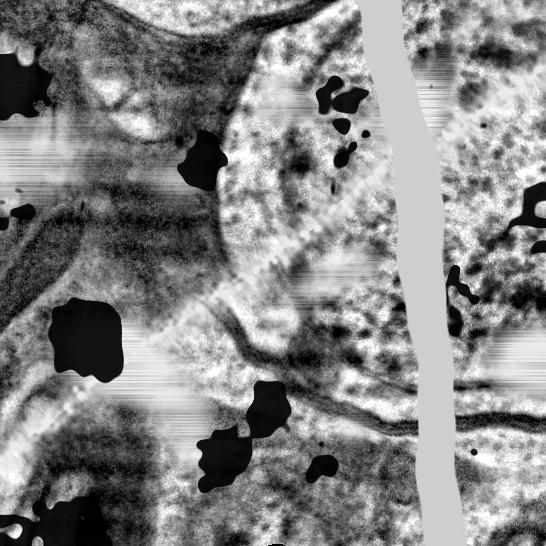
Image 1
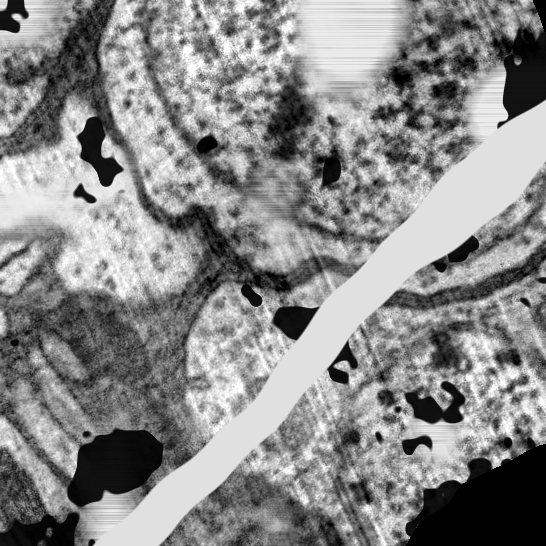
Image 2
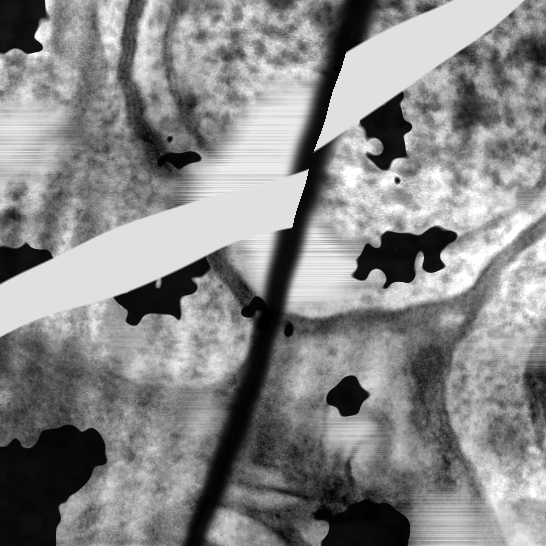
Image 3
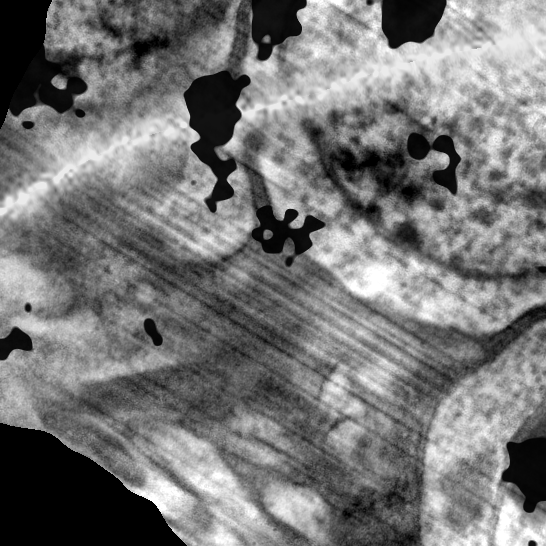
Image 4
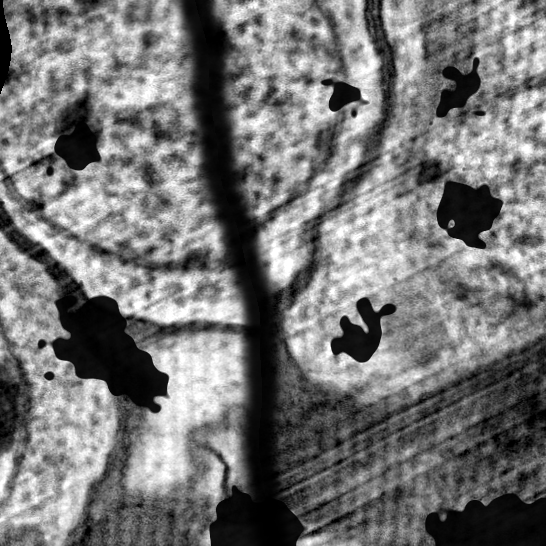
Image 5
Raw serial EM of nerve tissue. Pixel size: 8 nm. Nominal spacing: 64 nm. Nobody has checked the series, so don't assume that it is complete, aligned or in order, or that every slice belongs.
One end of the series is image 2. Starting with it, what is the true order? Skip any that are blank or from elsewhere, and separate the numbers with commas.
2, 5, 3, 4, 1

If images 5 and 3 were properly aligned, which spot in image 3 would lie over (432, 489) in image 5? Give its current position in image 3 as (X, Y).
(108, 485)

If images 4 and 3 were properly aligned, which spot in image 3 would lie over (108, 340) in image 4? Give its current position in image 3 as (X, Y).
(151, 475)

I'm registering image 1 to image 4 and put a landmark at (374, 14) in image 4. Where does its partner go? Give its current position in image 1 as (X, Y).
(491, 316)

